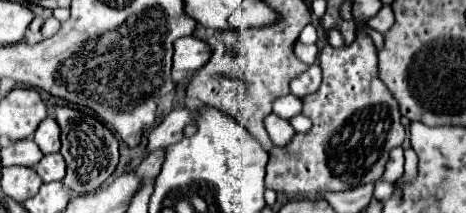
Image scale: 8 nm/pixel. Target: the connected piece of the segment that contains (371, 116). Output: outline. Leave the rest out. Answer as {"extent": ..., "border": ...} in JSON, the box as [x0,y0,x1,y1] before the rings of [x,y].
{"extent":[266,35,404,195],"border":[[[356,35],[356,41],[354,41],[352,45],[348,45],[348,47],[338,47],[338,49],[336,49],[336,47],[332,47],[332,45],[326,45],[326,47],[322,49],[322,53],[320,53],[320,57],[318,57],[318,63],[320,63],[320,69],[322,69],[322,85],[320,85],[320,89],[318,89],[316,93],[312,93],[312,95],[308,95],[308,97],[302,99],[302,101],[304,101],[302,113],[312,119],[314,127],[312,127],[308,133],[304,133],[304,135],[296,135],[288,145],[284,145],[284,147],[274,147],[274,149],[270,151],[270,161],[268,161],[268,165],[266,165],[266,187],[268,187],[268,189],[274,189],[276,193],[288,193],[288,195],[320,193],[320,191],[346,191],[346,189],[354,189],[356,185],[374,183],[374,181],[378,181],[378,179],[382,177],[390,149],[400,147],[402,141],[404,141],[404,127],[402,127],[402,123],[400,123],[400,107],[398,107],[398,101],[392,97],[392,93],[384,87],[384,83],[382,83],[380,77],[378,77],[378,57],[376,57],[376,53],[378,53],[378,49],[374,47],[372,39],[366,37],[366,35]]]}

